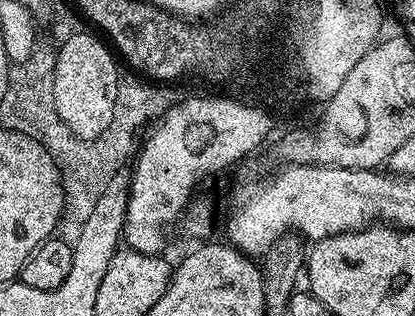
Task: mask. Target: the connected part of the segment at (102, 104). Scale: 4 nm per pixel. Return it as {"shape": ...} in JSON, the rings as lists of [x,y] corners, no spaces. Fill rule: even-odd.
{"shape":[[[95,32],[92,33],[73,33],[65,41],[59,42],[54,67],[53,97],[50,100],[51,108],[59,117],[59,124],[68,128],[67,132],[71,136],[89,143],[95,142],[95,137],[104,137],[112,128],[114,101],[121,74],[121,70],[116,69],[117,58],[113,50],[107,44],[104,46]]]}

